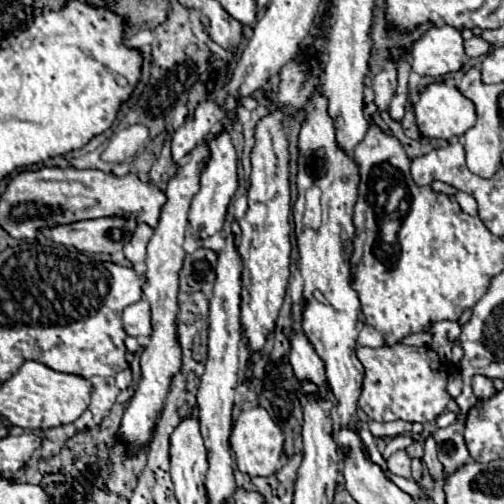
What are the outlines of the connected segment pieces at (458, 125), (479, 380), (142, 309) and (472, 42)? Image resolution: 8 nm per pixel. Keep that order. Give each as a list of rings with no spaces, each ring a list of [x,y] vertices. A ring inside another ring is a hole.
[[[430,83],[422,91],[420,101],[414,105],[414,113],[418,129],[424,137],[438,137],[438,139],[460,137],[476,123],[474,103],[468,97],[464,97],[456,87],[450,87],[446,83]]]
[[[482,375],[472,377],[472,389],[474,389],[474,395],[478,399],[488,399],[488,397],[492,397],[496,393],[496,389],[492,385],[492,379],[482,377]]]
[[[140,299],[124,309],[124,331],[132,337],[148,337],[150,335],[150,305],[146,299]]]
[[[472,37],[472,39],[464,41],[464,51],[468,57],[482,57],[490,51],[490,45],[486,41],[482,41],[482,37]]]

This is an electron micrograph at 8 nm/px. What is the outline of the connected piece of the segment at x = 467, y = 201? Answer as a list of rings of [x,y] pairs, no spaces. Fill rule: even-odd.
[[[456,191],[454,197],[456,197],[456,201],[458,201],[458,205],[462,207],[464,213],[468,213],[468,215],[476,215],[478,213],[478,205],[476,205],[474,197],[470,197],[468,193],[462,193],[462,191]]]

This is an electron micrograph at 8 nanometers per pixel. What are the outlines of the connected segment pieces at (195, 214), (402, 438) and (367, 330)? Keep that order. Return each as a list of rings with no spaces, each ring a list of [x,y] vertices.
[[[222,129],[218,135],[210,137],[206,141],[208,149],[210,149],[210,159],[206,161],[204,169],[200,171],[200,189],[198,193],[192,197],[190,203],[190,213],[188,213],[188,235],[196,241],[208,239],[212,237],[216,231],[222,231],[224,225],[224,217],[226,217],[226,209],[230,199],[234,197],[236,189],[238,189],[238,179],[236,179],[236,149],[232,145],[232,137],[226,129]]]
[[[399,435],[393,437],[387,444],[384,452],[382,453],[385,460],[387,460],[392,454],[398,450],[404,450],[408,445],[412,444],[413,440],[410,435]]]
[[[366,325],[360,331],[360,335],[358,335],[358,343],[360,345],[366,345],[366,347],[382,347],[386,343],[386,339],[384,339],[384,335],[380,331],[376,331],[374,327]]]

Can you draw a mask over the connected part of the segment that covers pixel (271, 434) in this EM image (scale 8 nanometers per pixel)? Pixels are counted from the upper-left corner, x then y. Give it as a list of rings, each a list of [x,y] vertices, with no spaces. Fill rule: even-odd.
[[[262,407],[242,411],[230,433],[230,449],[234,451],[236,467],[242,473],[248,473],[250,477],[256,477],[256,475],[268,477],[274,473],[274,469],[280,461],[280,455],[282,455],[282,443],[284,443],[282,429],[272,421],[268,411]]]

